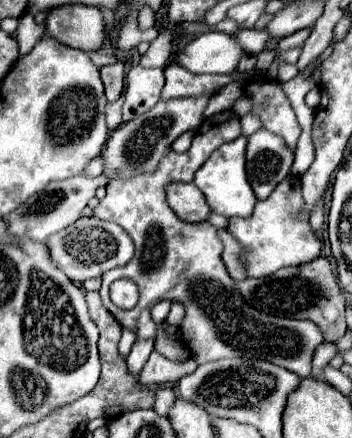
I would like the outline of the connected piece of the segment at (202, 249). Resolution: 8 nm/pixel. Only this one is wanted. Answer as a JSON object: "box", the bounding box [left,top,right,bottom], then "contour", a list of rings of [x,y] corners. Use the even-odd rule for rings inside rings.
{"box":[94,110,324,378],"contour":[[[232,110],[214,114],[196,130],[192,148],[184,154],[164,156],[154,176],[114,180],[106,186],[106,196],[94,208],[94,216],[120,224],[134,240],[136,254],[126,266],[112,268],[102,276],[102,304],[122,326],[134,330],[138,338],[156,338],[156,324],[150,318],[152,306],[162,300],[186,302],[186,330],[190,330],[190,348],[198,364],[228,356],[252,356],[288,368],[300,378],[308,378],[312,370],[312,356],[324,342],[320,328],[310,320],[280,318],[250,306],[222,262],[224,244],[218,238],[218,230],[210,222],[188,224],[180,220],[166,202],[166,186],[170,182],[192,182],[194,174],[210,158],[210,154],[224,142],[236,140],[240,134],[240,116]],[[118,278],[130,278],[138,284],[140,300],[134,306],[136,310],[122,310],[112,304],[108,288]]]}

